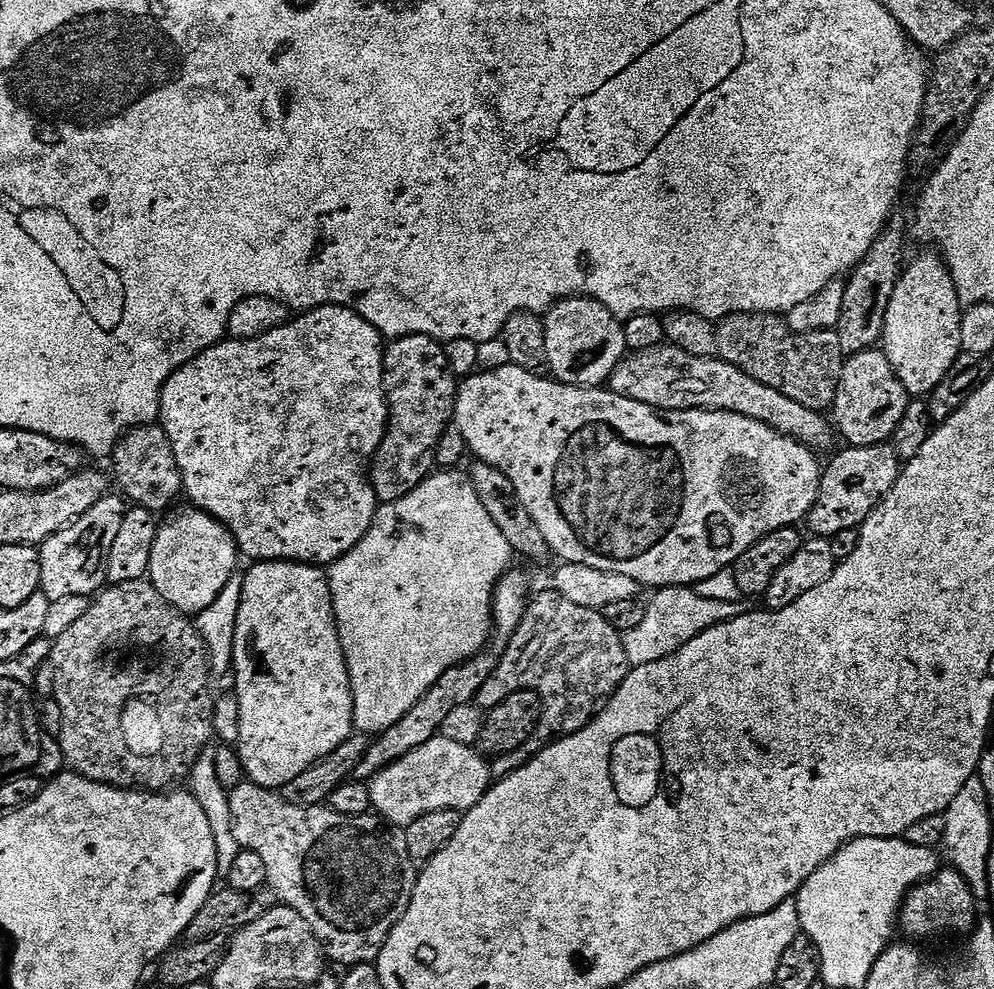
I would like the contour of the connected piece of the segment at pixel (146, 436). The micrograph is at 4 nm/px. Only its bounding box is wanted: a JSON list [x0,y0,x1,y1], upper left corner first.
[116,423,184,514]

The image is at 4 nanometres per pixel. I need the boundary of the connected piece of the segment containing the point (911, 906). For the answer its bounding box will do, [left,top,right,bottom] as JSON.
[898,867,978,941]

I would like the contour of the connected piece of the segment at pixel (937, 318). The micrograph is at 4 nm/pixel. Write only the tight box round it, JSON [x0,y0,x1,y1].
[882,255,966,398]

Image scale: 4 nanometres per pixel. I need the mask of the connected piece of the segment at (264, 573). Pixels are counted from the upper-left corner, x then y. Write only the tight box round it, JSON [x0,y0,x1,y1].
[232,560,353,790]

